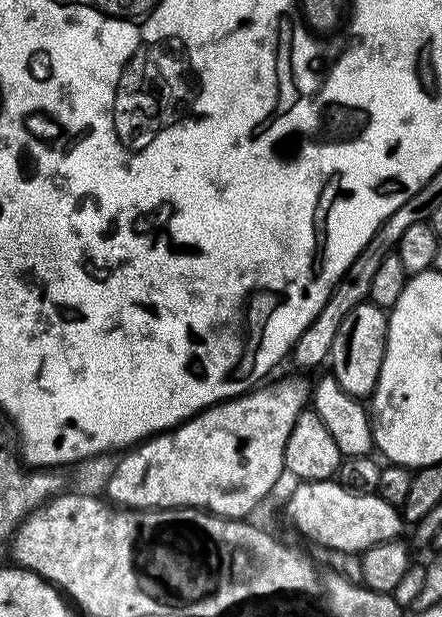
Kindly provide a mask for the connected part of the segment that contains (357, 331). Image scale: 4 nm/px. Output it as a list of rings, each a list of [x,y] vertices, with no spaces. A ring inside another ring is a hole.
[[[361,302],[336,328],[336,340],[332,340],[332,352],[328,359],[329,373],[353,398],[366,400],[371,397],[378,383],[380,368],[384,364],[386,351],[386,333],[390,323],[387,311],[380,309],[373,302]]]

